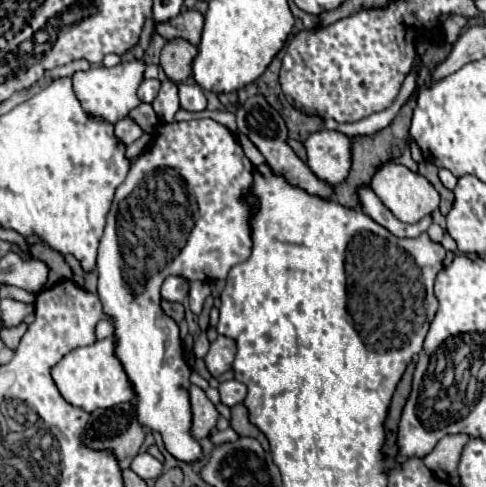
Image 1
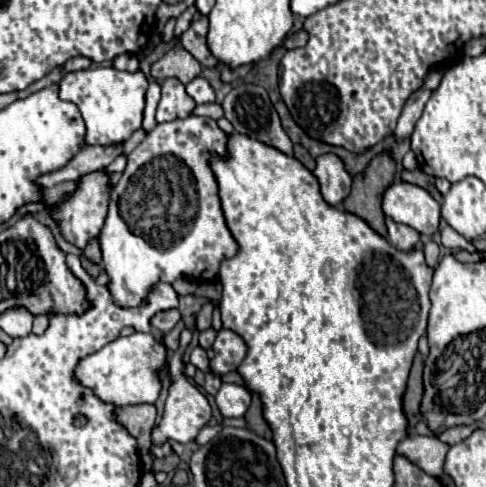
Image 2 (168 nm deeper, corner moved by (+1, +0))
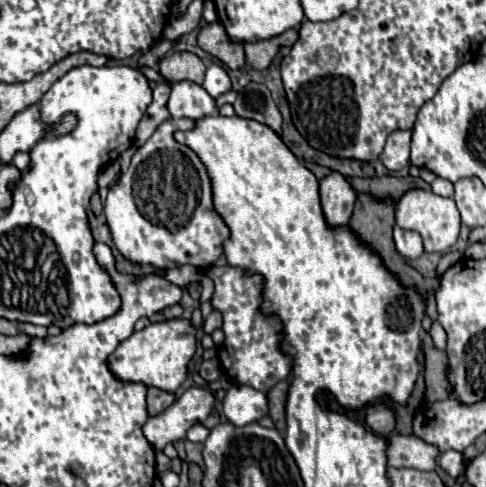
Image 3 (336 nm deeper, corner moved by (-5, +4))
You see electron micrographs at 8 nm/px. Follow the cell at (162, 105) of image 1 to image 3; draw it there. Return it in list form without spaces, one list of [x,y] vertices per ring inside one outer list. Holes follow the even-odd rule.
[[[176,82],[172,84],[172,94],[168,100],[168,112],[172,118],[204,118],[210,116],[216,110],[214,98],[210,98],[210,94],[196,82]]]

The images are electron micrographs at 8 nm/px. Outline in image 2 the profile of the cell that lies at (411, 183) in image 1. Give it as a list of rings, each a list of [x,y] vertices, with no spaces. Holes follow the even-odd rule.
[[[394,182],[382,200],[384,214],[398,224],[408,224],[420,234],[432,236],[440,226],[440,204],[420,186]]]

